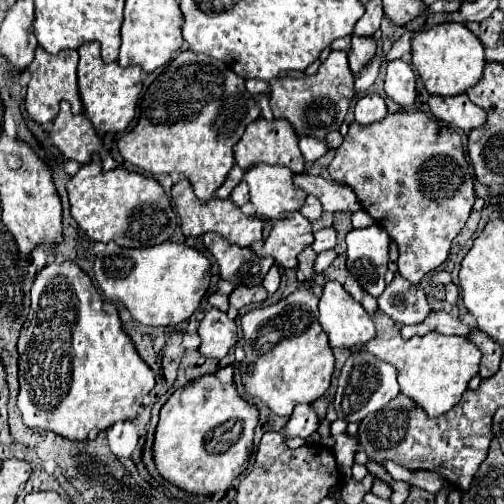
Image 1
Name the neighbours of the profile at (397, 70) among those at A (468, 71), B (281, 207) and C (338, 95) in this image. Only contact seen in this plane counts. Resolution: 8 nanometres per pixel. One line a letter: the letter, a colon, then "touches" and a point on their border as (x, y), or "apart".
A: touches (412, 67)
B: apart
C: apart

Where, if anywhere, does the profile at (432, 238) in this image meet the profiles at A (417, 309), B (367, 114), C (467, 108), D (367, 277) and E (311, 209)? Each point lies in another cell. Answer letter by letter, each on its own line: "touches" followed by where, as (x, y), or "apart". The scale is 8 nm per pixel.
A: touches (406, 279)
B: touches (371, 122)
C: touches (441, 121)
D: touches (384, 230)
E: apart

